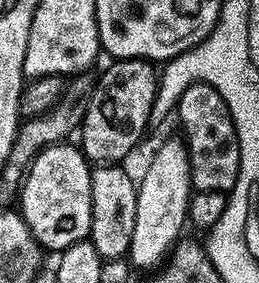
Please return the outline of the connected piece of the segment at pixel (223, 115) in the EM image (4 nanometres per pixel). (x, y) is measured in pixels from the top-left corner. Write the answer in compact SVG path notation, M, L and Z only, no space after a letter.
M197 81L184 86L178 104L180 104L180 125L184 128L182 140L188 149L193 190L197 193L218 193L235 189L240 170L240 144L232 116L222 95L218 95L218 91L214 91L214 87L206 84L205 81Z

